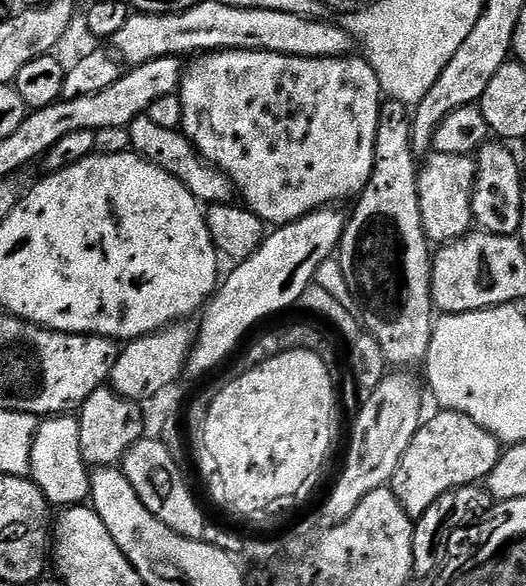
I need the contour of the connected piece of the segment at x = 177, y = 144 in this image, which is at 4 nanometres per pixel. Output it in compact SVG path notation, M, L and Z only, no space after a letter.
M146 113L132 120L128 129L130 150L156 164L156 168L164 168L164 172L176 176L176 180L180 180L180 184L184 184L184 188L188 188L188 192L192 192L192 196L196 196L199 202L210 206L229 206L235 201L236 191L232 180L218 167L203 162L202 155L181 129L159 128L152 120L148 120Z

